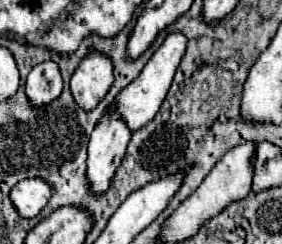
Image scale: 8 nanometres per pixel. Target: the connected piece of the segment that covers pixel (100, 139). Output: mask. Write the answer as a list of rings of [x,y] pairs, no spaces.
[[[106,115],[90,135],[88,143],[88,169],[86,183],[92,195],[104,195],[108,191],[112,175],[124,159],[130,131],[124,121],[108,121]]]

